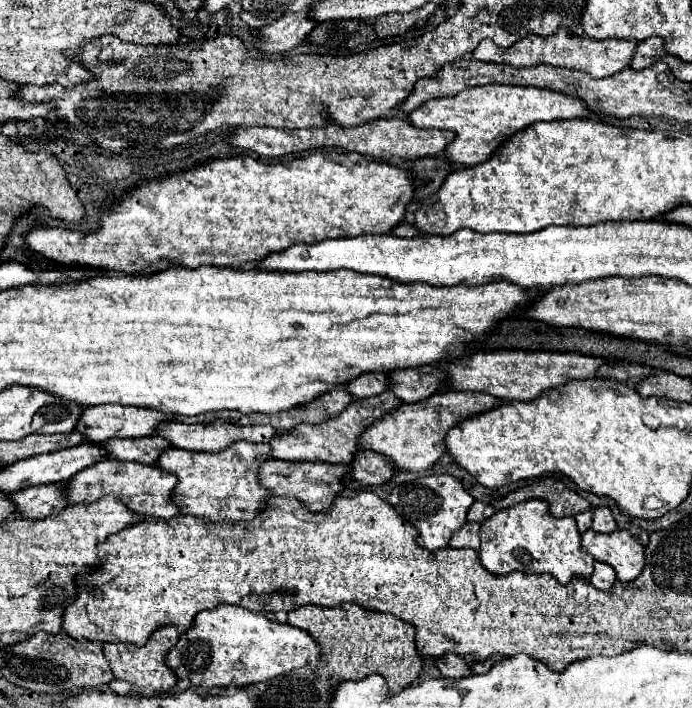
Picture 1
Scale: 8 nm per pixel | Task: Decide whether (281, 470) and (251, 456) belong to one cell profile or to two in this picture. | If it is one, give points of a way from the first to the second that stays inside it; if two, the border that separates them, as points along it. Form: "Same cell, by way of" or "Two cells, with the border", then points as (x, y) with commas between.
Two cells, with the border (270, 458), (266, 461), (263, 461), (263, 463), (259, 465), (258, 482), (259, 485), (263, 487), (264, 490), (270, 491), (272, 493), (272, 496)

